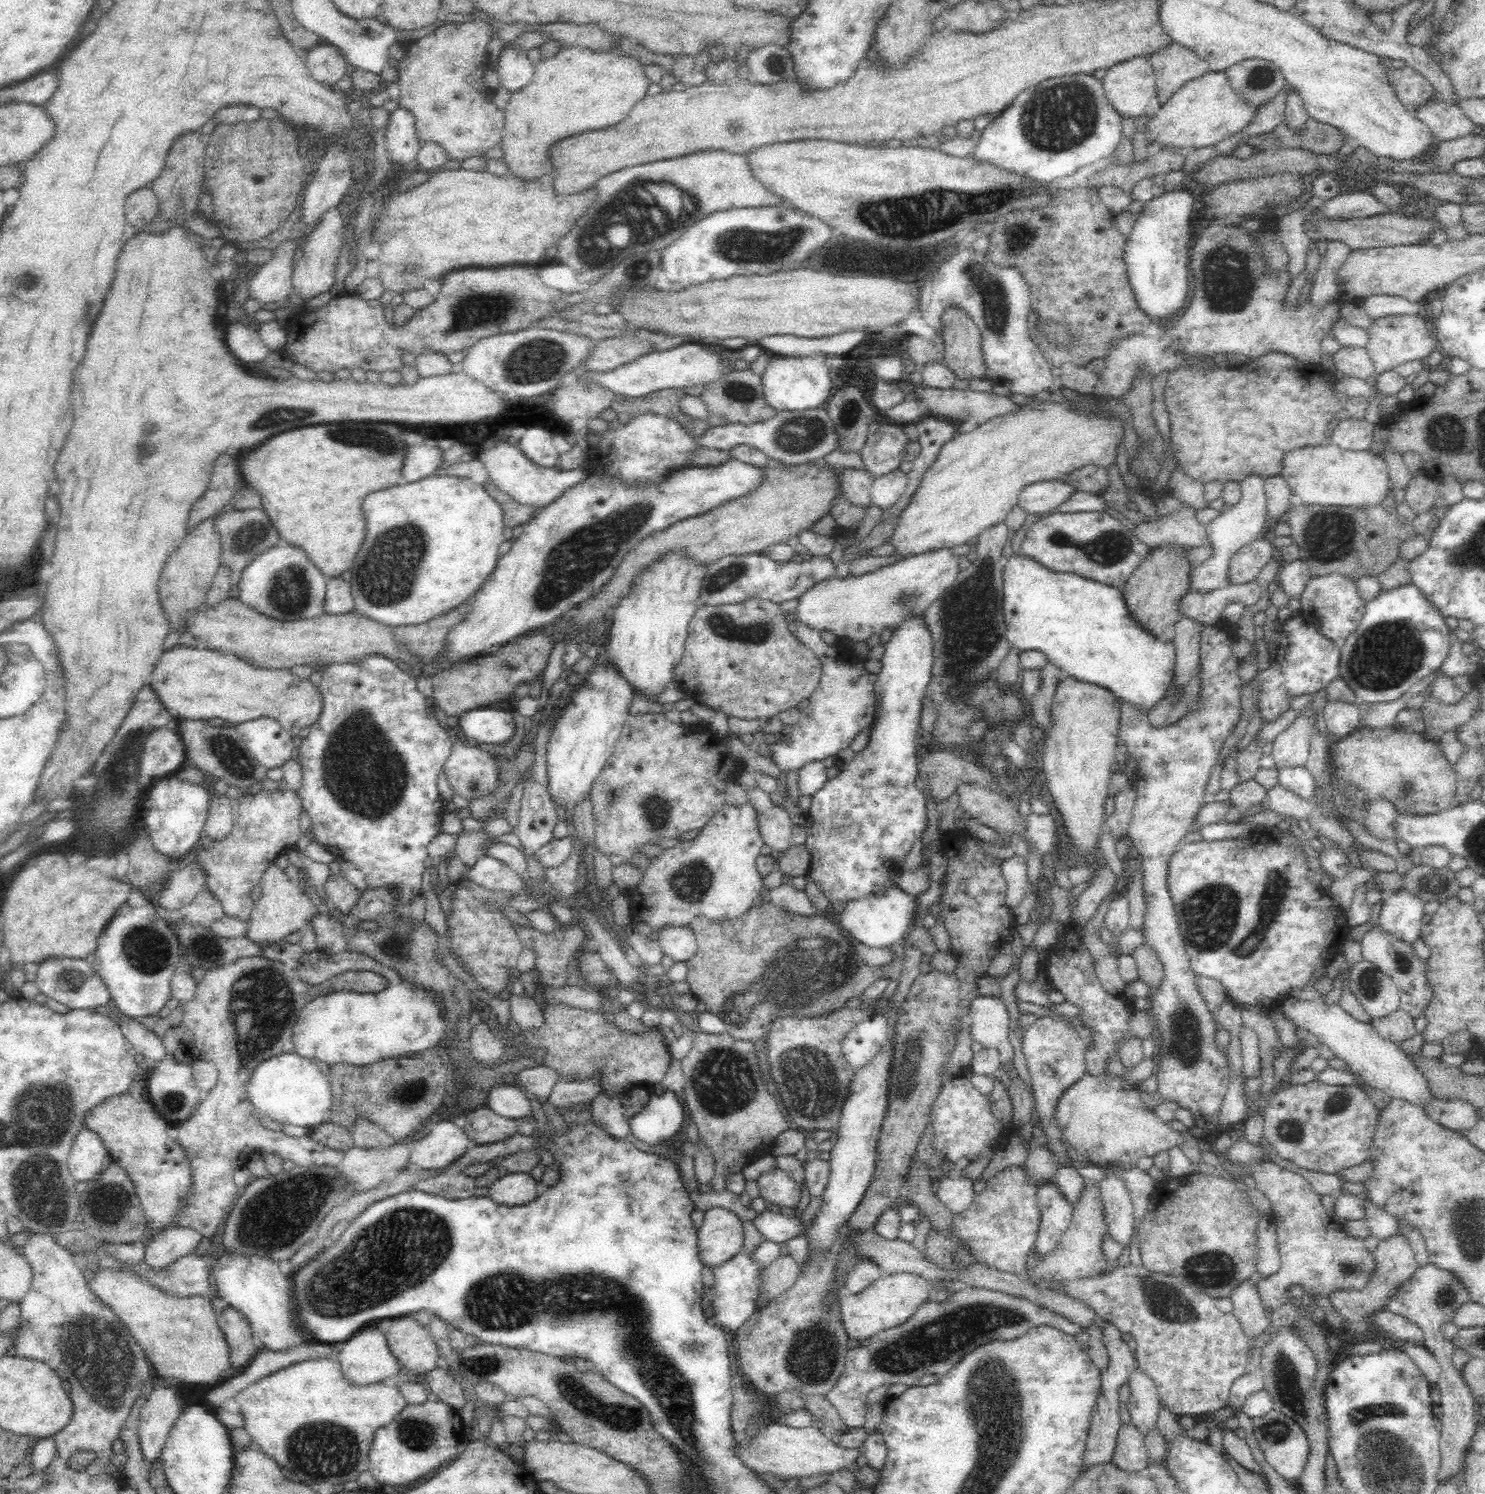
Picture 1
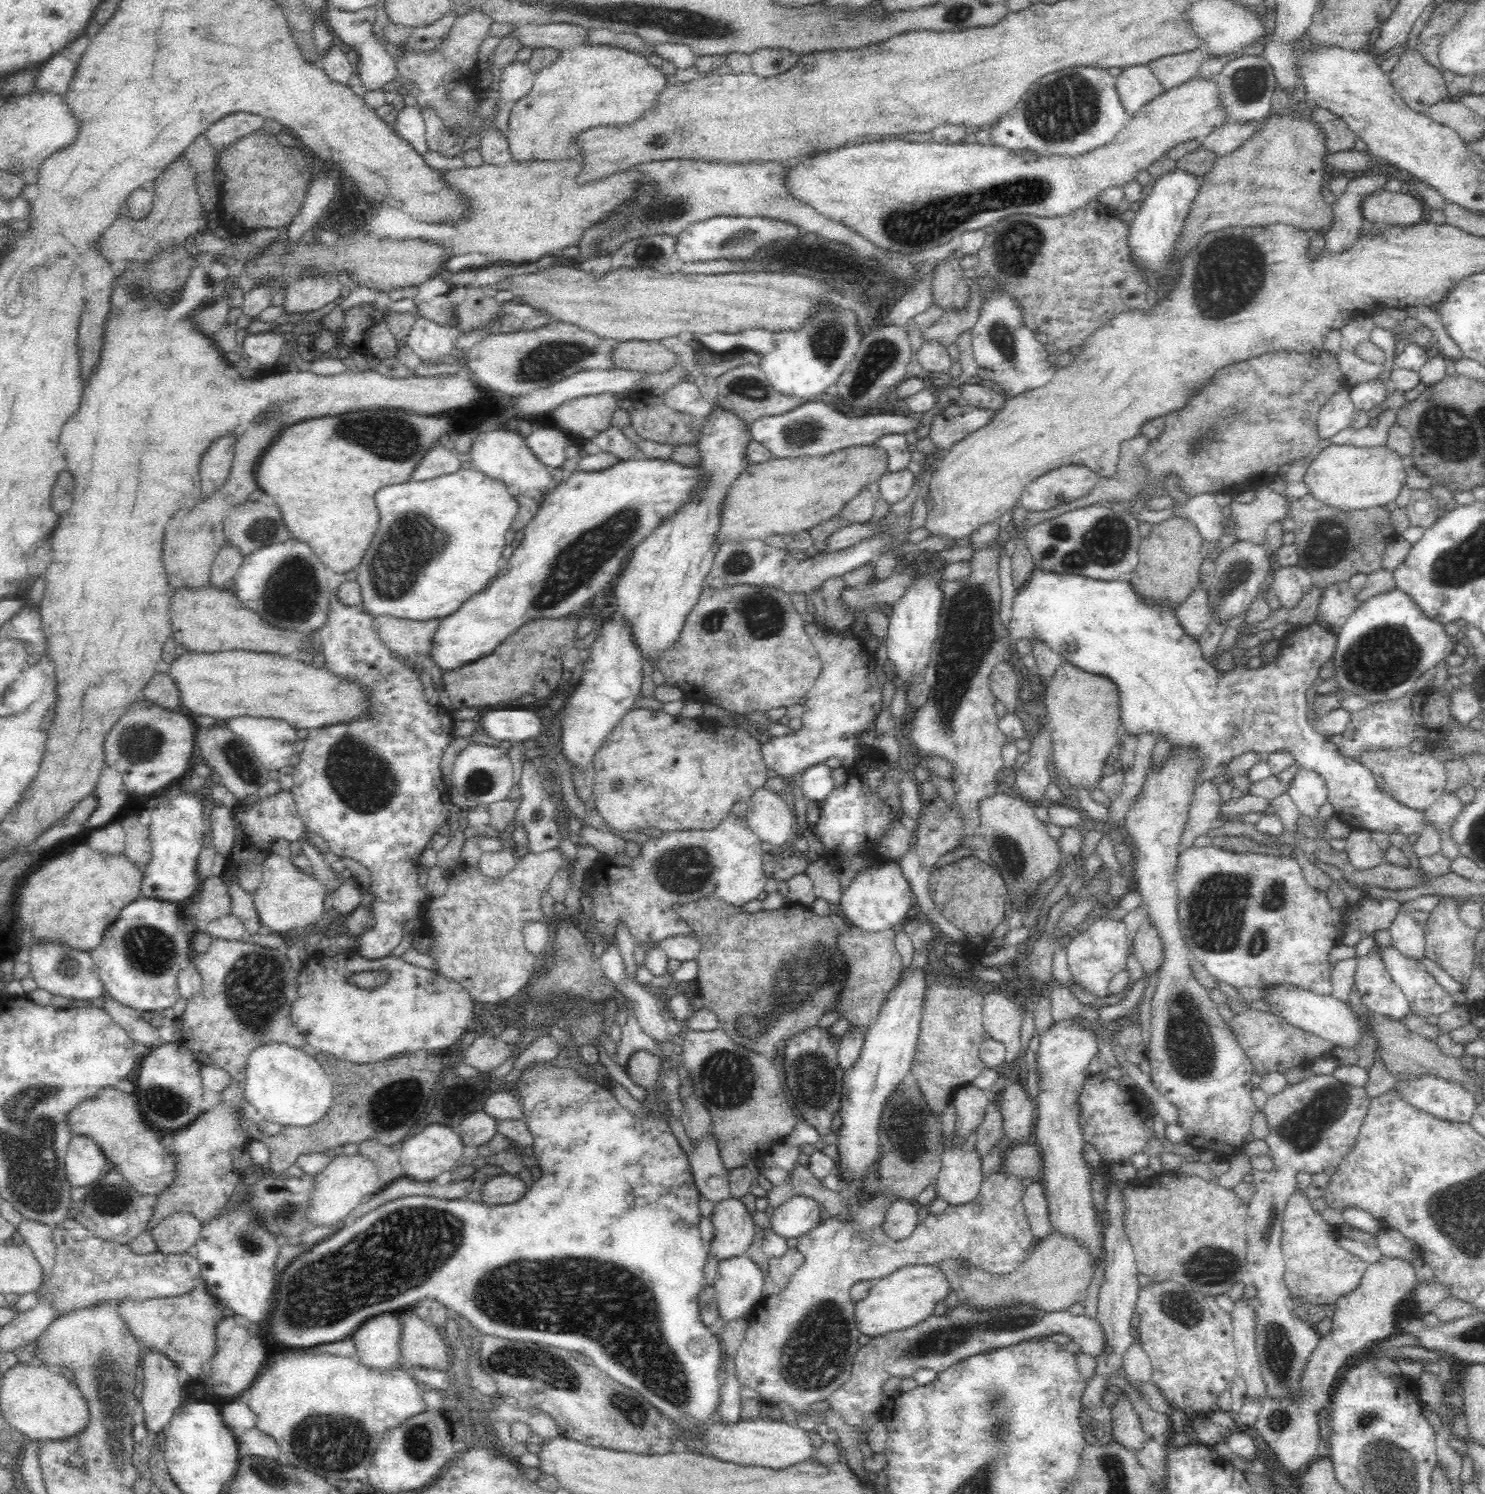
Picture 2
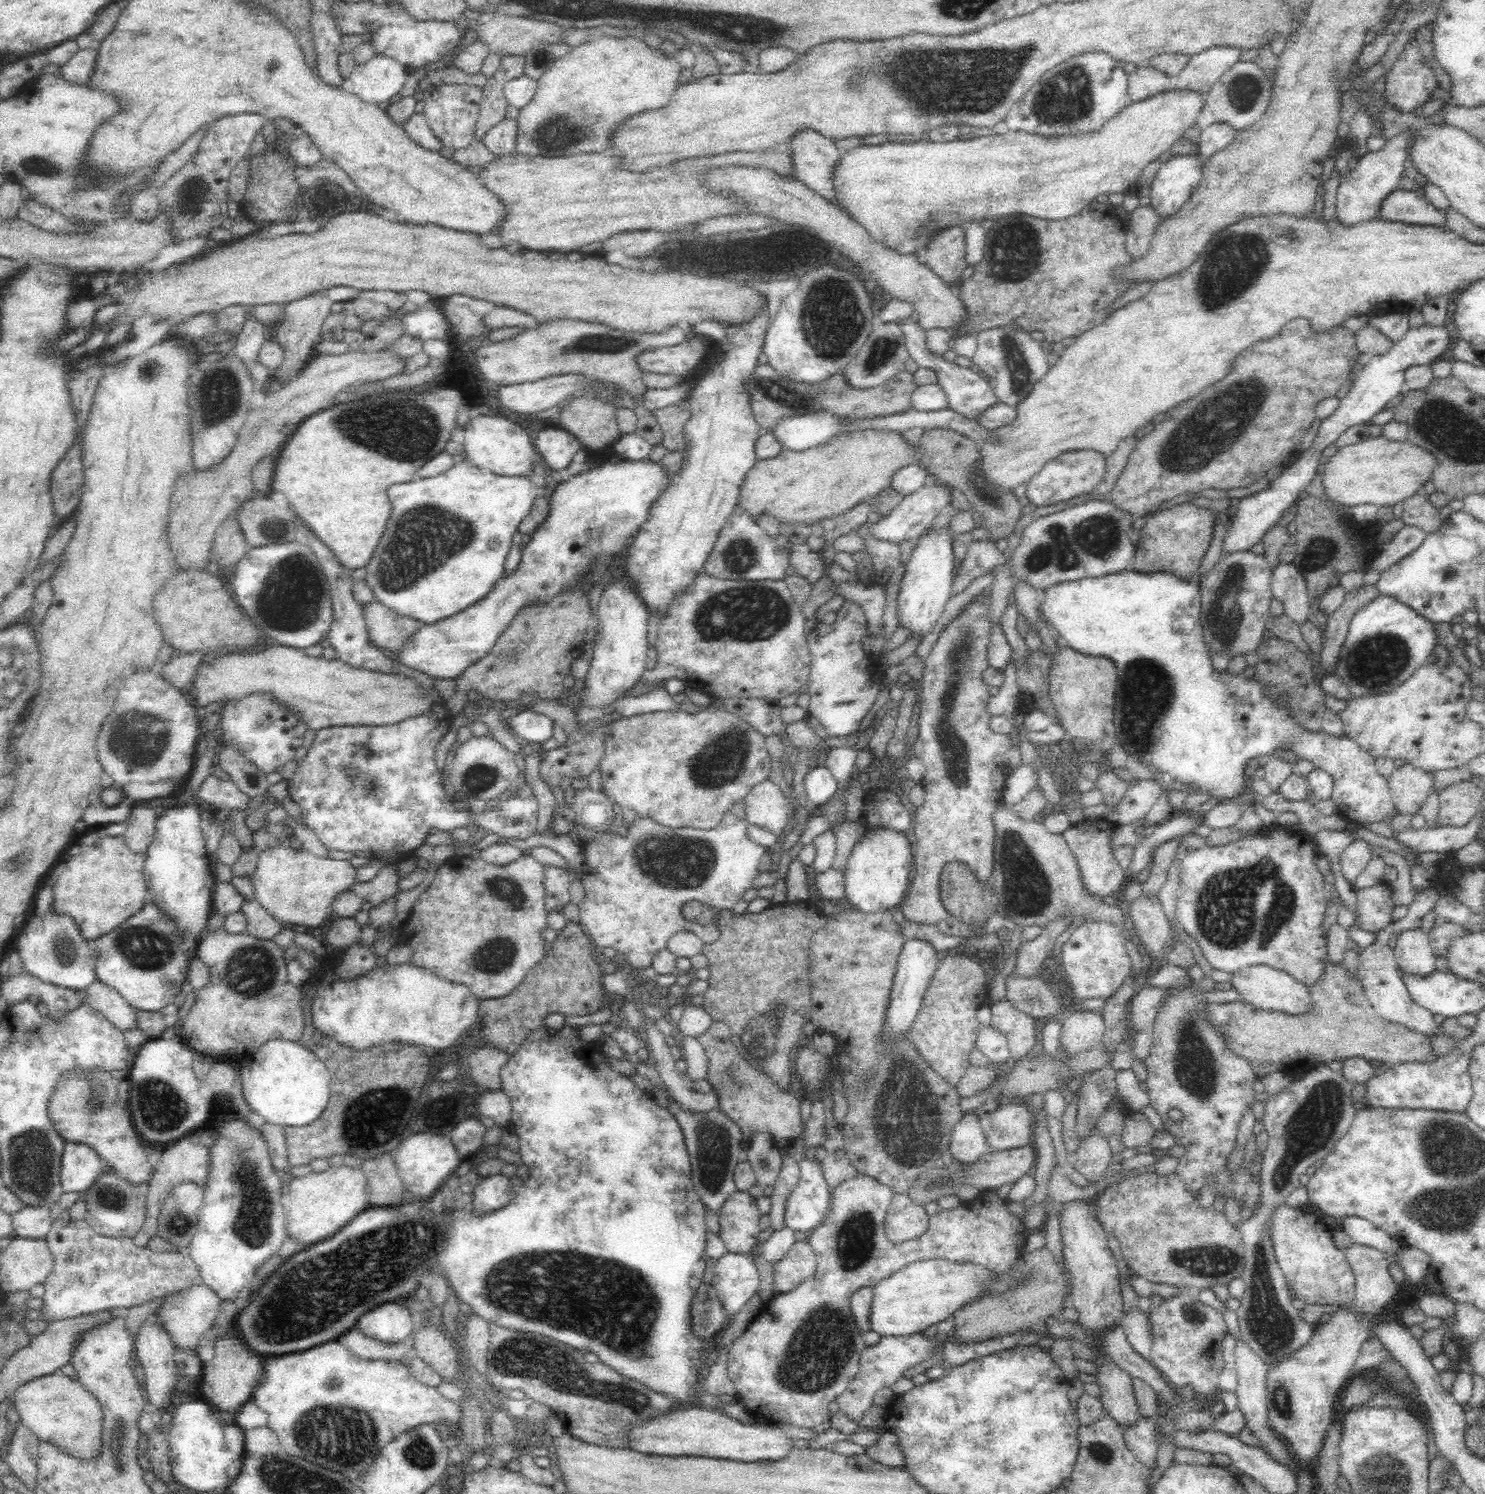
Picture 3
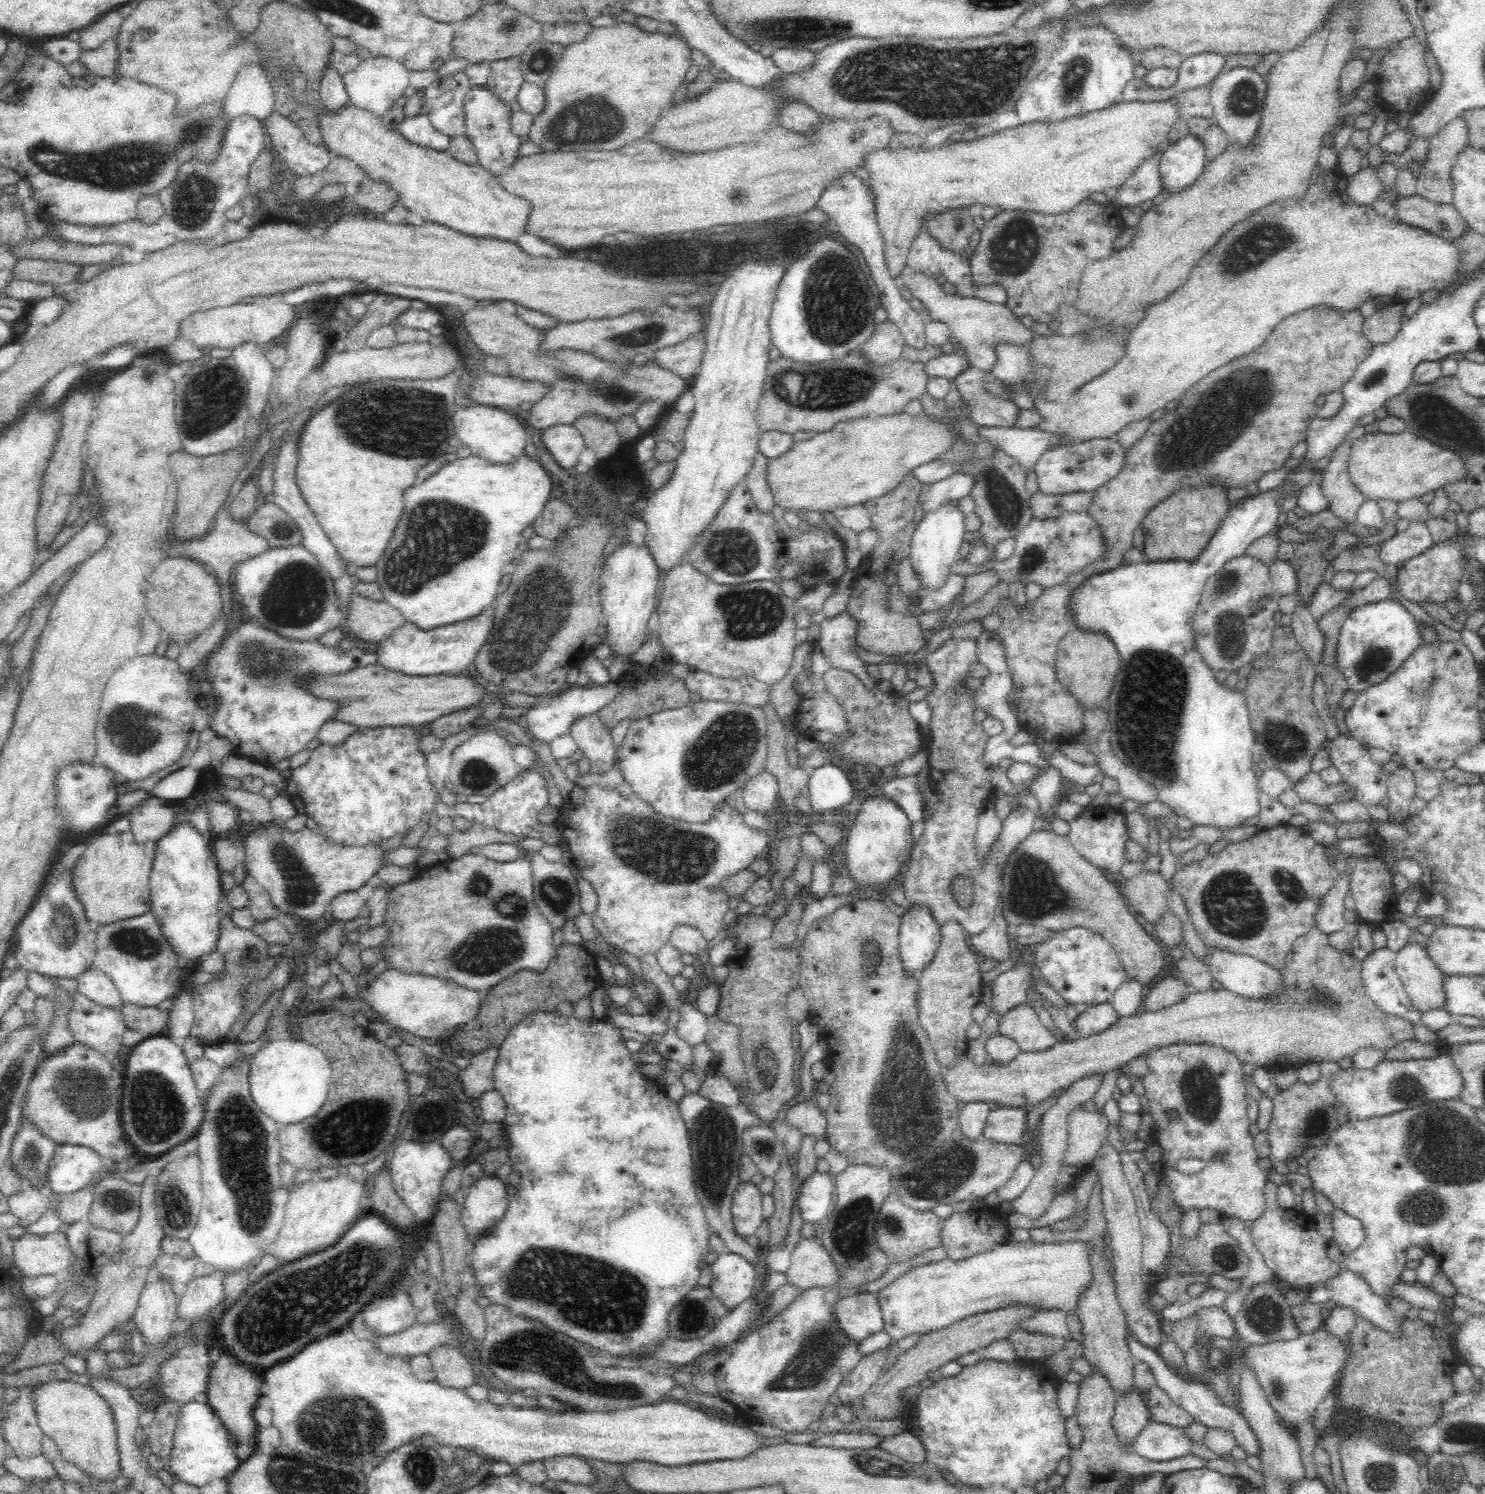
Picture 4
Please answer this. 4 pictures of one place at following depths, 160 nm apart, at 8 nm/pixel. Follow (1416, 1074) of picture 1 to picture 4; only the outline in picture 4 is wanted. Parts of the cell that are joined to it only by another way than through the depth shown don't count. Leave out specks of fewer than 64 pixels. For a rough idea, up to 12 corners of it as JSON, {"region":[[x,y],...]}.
{"region":[[1218,946],[1204,965],[1222,989],[1245,998],[1280,990],[1278,969]]}

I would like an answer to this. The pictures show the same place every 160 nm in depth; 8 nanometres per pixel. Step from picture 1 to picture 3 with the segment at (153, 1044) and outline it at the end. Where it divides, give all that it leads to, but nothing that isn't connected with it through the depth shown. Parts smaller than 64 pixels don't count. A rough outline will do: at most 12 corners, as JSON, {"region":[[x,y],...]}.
{"region":[[97,979],[83,1003],[118,1030],[135,1028],[135,1009]]}

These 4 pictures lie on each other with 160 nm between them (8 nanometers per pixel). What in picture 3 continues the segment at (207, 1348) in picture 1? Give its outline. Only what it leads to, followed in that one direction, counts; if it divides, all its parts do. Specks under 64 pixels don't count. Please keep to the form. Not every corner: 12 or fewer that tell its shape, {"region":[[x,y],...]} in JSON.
{"region":[[199,1281],[165,1296],[160,1321],[175,1347],[198,1348],[220,1306]]}

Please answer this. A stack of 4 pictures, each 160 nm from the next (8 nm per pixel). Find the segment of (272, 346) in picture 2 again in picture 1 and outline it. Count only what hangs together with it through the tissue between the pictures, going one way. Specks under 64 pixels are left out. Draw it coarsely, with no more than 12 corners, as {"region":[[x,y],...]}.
{"region":[[228,325],[224,339],[238,361],[266,360],[257,329]]}

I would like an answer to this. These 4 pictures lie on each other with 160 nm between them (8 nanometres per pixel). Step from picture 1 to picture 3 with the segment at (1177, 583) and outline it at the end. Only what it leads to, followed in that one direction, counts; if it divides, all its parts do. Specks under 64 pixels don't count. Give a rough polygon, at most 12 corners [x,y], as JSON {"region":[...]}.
{"region":[[1176,504],[1147,518],[1134,570],[1193,578],[1223,514]]}

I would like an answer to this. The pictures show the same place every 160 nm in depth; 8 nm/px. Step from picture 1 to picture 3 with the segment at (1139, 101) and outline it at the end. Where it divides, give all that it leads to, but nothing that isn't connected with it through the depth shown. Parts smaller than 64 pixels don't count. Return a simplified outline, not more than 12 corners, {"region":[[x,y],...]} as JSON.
{"region":[[1146,65],[1129,74],[1138,102],[1169,91],[1171,76]]}

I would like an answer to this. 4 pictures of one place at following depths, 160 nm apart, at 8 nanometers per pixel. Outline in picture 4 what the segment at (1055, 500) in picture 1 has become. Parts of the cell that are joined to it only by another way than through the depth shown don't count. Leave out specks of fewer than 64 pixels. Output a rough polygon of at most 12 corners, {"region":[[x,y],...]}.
{"region":[[1113,437],[1048,449],[1038,490],[1094,492],[1126,465]]}

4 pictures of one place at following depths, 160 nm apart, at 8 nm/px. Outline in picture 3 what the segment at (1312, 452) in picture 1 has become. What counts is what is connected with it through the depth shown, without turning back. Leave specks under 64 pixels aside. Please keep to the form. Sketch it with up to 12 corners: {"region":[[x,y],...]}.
{"region":[[1381,435],[1322,466],[1328,499],[1394,507],[1423,493],[1440,460]]}

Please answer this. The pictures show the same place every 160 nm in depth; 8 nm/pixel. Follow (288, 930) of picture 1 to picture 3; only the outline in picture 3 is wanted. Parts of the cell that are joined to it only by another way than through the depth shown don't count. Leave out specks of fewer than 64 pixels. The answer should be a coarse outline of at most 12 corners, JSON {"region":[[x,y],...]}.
{"region":[[286,842],[256,852],[256,900],[316,928],[358,883],[348,859]]}

